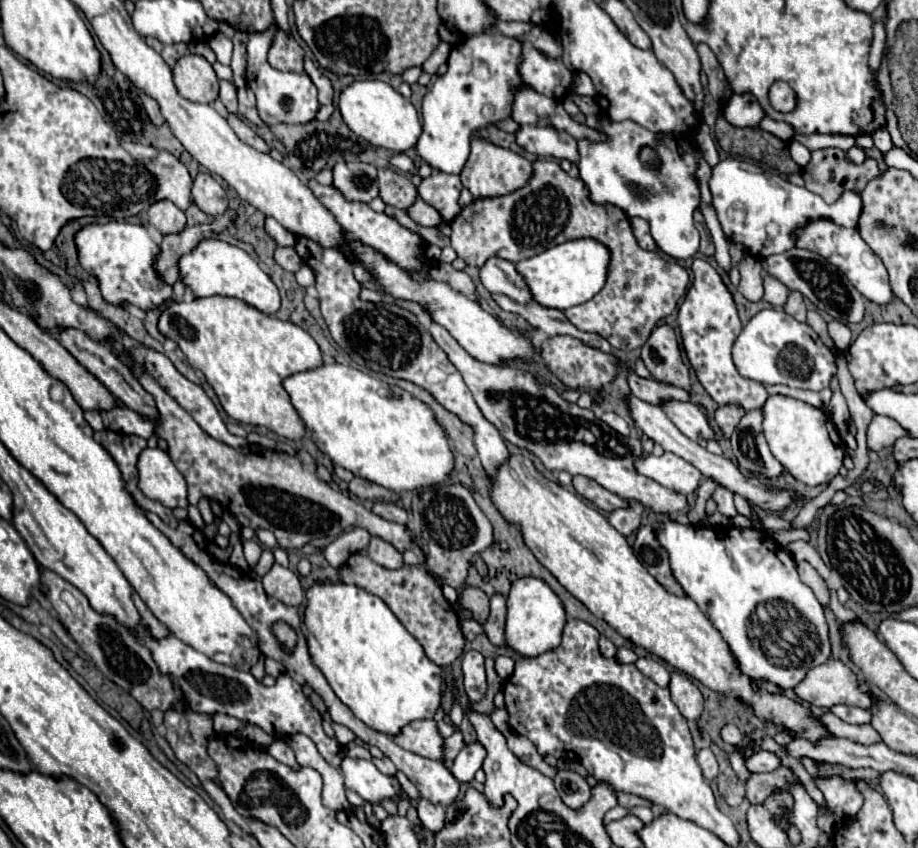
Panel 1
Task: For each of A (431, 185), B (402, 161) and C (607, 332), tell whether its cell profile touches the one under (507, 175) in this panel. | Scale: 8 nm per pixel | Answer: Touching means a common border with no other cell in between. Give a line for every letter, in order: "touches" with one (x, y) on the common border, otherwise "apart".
A: touches (461, 181)
B: apart
C: touches (509, 193)

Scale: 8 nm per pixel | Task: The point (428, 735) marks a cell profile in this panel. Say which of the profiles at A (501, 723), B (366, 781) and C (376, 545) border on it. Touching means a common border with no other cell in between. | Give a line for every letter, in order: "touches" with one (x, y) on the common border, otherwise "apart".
A: apart
B: apart
C: apart

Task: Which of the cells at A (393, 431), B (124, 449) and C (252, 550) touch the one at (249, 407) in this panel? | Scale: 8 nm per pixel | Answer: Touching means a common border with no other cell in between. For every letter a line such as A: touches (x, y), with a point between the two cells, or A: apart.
A: touches (290, 398)
B: apart
C: apart

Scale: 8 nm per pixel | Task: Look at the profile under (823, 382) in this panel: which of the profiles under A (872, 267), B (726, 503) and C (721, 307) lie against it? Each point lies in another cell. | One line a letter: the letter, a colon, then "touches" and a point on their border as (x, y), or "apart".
A: apart
B: apart
C: touches (736, 368)

